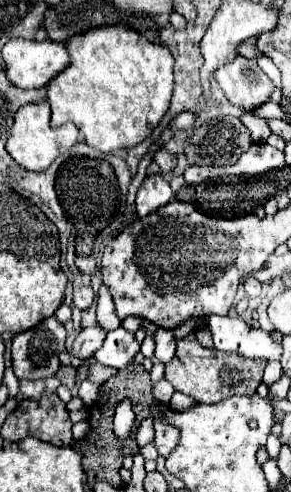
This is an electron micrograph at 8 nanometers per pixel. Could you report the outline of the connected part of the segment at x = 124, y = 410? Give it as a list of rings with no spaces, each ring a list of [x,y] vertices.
[[[124,399],[118,403],[116,413],[114,413],[114,435],[118,439],[126,439],[133,428],[135,422],[135,413],[132,410],[131,403],[128,399]]]

